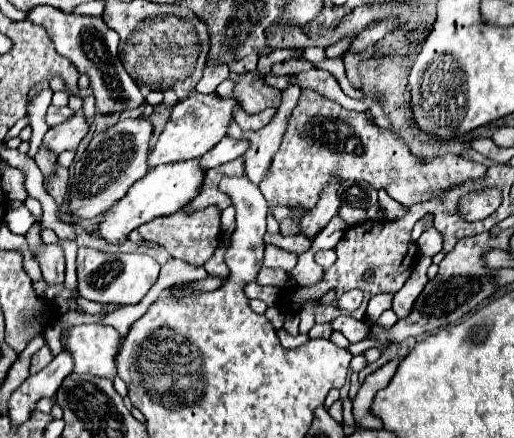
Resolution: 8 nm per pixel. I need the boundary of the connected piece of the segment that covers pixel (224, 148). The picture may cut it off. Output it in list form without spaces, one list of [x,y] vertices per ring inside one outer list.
[[[224,137],[212,151],[208,151],[206,155],[202,155],[198,163],[200,163],[202,171],[208,171],[212,167],[224,165],[228,161],[234,161],[234,159],[242,157],[246,149],[248,149],[248,141],[236,141],[236,139]]]

